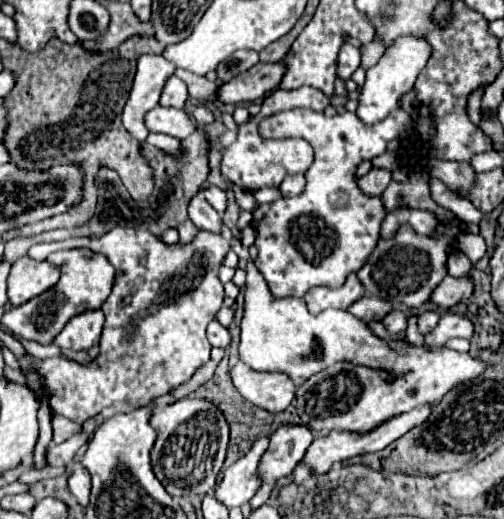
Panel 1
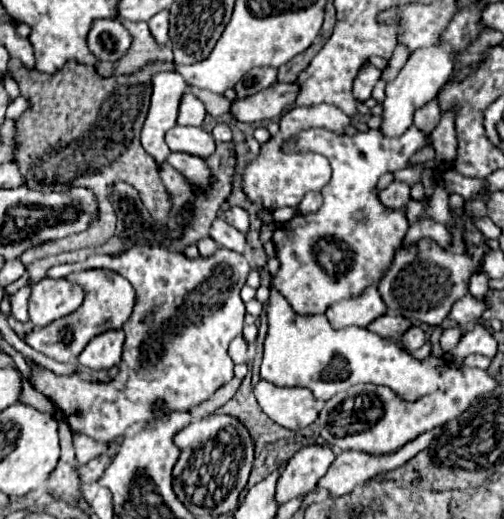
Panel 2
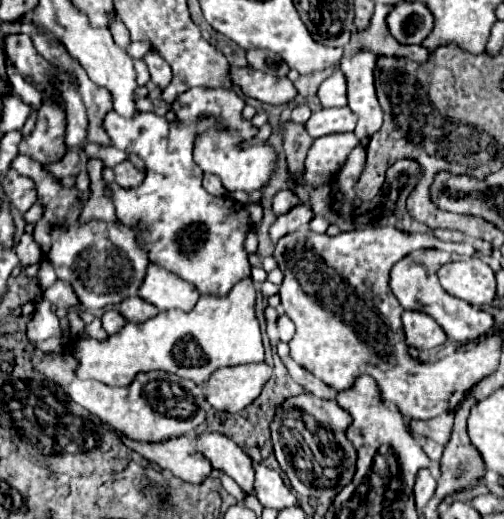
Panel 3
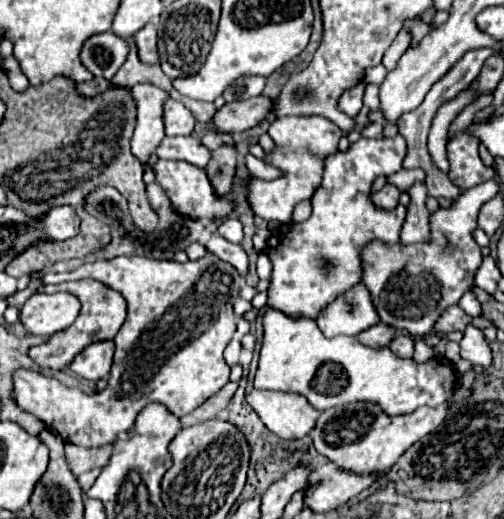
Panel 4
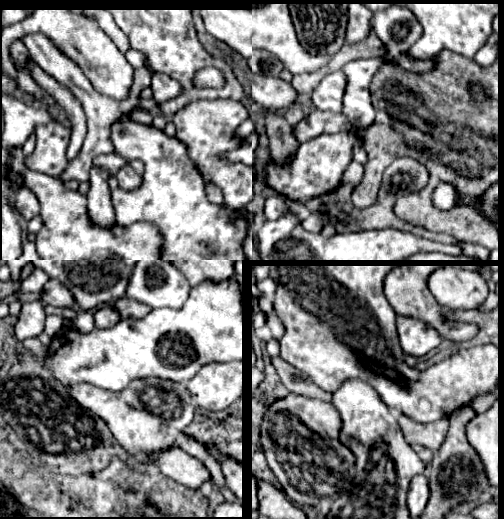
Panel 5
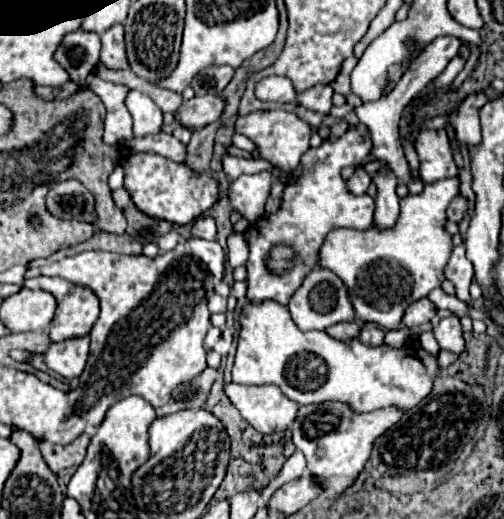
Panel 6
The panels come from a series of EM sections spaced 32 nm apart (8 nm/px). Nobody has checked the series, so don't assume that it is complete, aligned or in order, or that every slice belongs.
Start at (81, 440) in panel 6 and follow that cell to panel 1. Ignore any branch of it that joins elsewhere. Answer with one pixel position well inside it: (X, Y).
(63, 428)

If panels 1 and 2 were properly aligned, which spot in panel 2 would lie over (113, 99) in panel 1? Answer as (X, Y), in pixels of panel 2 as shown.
(132, 118)

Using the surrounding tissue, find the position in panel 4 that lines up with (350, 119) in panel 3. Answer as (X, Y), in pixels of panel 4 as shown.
(163, 148)

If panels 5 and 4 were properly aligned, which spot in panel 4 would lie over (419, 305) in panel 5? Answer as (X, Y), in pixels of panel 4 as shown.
(91, 329)

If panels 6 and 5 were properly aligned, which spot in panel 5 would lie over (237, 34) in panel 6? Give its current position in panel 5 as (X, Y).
(244, 23)

